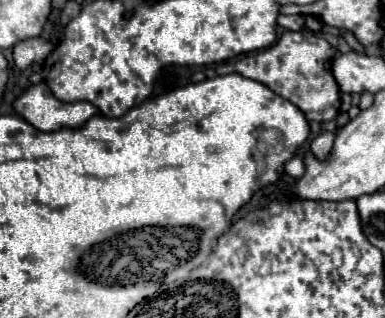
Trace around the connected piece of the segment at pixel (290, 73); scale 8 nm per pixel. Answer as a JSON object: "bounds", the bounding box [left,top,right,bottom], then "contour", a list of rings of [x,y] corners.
{"bounds":[217,30,339,122],"contour":[[[297,30],[297,32],[285,32],[279,40],[279,50],[277,48],[265,48],[255,54],[247,54],[239,60],[223,62],[217,66],[217,74],[241,74],[245,78],[257,80],[271,90],[279,90],[279,96],[287,98],[293,102],[305,116],[307,120],[317,120],[317,122],[327,122],[333,120],[339,114],[339,86],[331,72],[327,70],[327,62],[333,58],[333,50],[327,40],[317,38],[309,30]]]}

